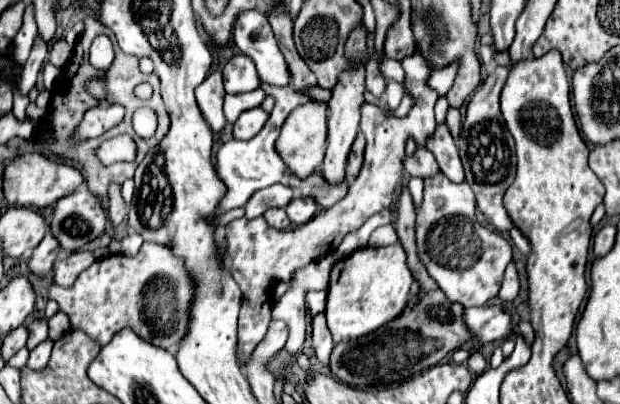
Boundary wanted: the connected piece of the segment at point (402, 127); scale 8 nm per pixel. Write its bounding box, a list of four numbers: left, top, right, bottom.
[227,53,439,357]

